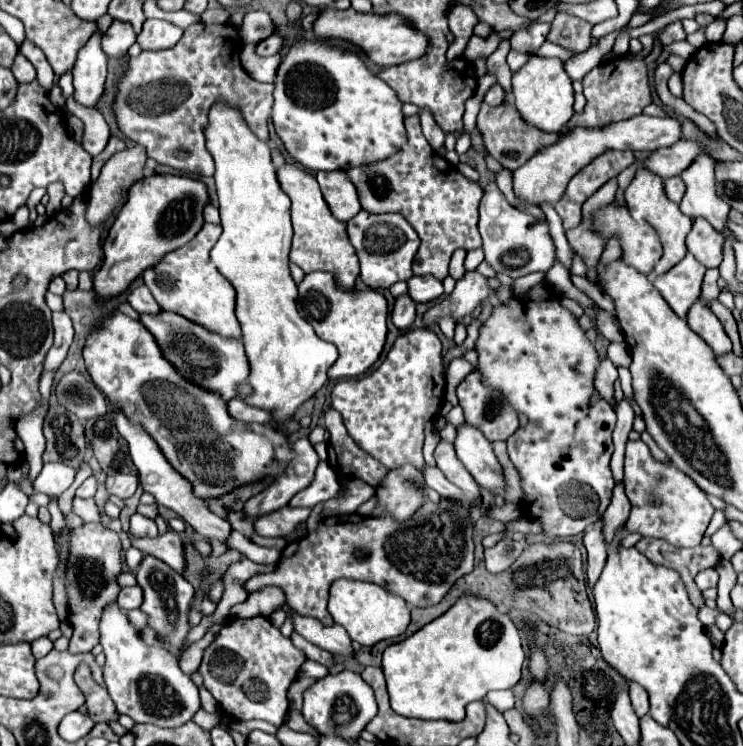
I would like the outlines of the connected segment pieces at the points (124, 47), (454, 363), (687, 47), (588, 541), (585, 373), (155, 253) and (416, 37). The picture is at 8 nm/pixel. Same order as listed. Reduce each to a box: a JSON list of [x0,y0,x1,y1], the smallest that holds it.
[[102,20,136,58],[444,358,472,406],[666,40,694,58],[584,520,606,586],[474,282,600,432],[94,174,208,302],[312,6,428,66]]

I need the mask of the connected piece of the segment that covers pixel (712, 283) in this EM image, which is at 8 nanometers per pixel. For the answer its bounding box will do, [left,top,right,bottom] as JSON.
[702,268,720,300]

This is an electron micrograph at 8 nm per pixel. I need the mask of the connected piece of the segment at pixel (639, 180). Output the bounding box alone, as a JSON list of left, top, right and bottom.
[624,168,692,274]

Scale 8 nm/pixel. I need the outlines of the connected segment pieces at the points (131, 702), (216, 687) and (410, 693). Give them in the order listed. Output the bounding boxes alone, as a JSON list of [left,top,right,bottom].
[[100,604,200,728],[198,618,304,726],[382,594,526,722]]

